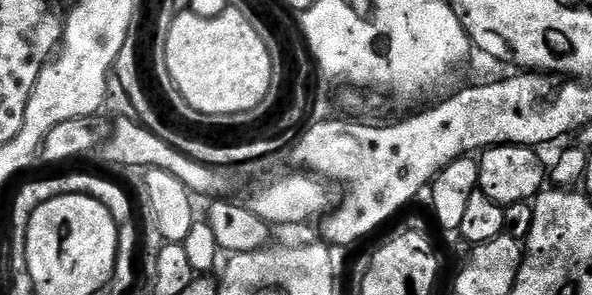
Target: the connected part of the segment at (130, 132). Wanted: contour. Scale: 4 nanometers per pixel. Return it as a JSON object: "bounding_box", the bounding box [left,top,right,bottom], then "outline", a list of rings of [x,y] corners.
{"bounding_box":[100,117,234,196],"outline":[[[117,117],[115,119],[111,135],[103,143],[100,154],[108,162],[128,166],[130,168],[140,168],[140,170],[156,169],[171,172],[182,184],[187,186],[195,195],[210,194],[215,190],[215,195],[226,196],[234,186],[234,178],[229,169],[218,168],[206,165],[205,162],[195,162],[193,158],[180,153],[162,140],[156,137],[154,132],[147,129],[134,118]]]}

